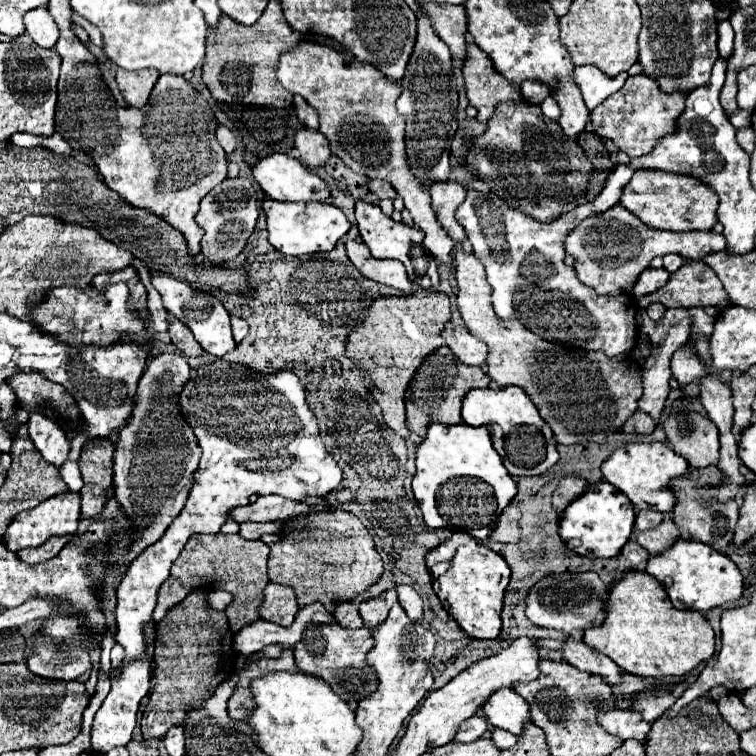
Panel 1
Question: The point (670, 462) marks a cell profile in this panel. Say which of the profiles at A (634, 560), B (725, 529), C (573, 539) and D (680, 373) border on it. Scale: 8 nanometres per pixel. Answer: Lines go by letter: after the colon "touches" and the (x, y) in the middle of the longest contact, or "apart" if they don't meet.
A: apart
B: touches (672, 489)
C: touches (621, 493)
D: apart

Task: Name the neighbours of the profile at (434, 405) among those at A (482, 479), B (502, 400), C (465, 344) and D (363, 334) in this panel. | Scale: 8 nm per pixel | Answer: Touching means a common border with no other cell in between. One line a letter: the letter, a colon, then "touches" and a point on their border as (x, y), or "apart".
A: touches (439, 423)
B: touches (463, 398)
C: touches (462, 361)
D: touches (408, 390)

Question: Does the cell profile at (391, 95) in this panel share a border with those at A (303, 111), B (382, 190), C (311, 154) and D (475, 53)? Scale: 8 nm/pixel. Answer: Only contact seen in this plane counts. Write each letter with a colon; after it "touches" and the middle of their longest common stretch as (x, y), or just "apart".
A: touches (310, 106)
B: touches (385, 181)
C: touches (327, 140)
D: apart

